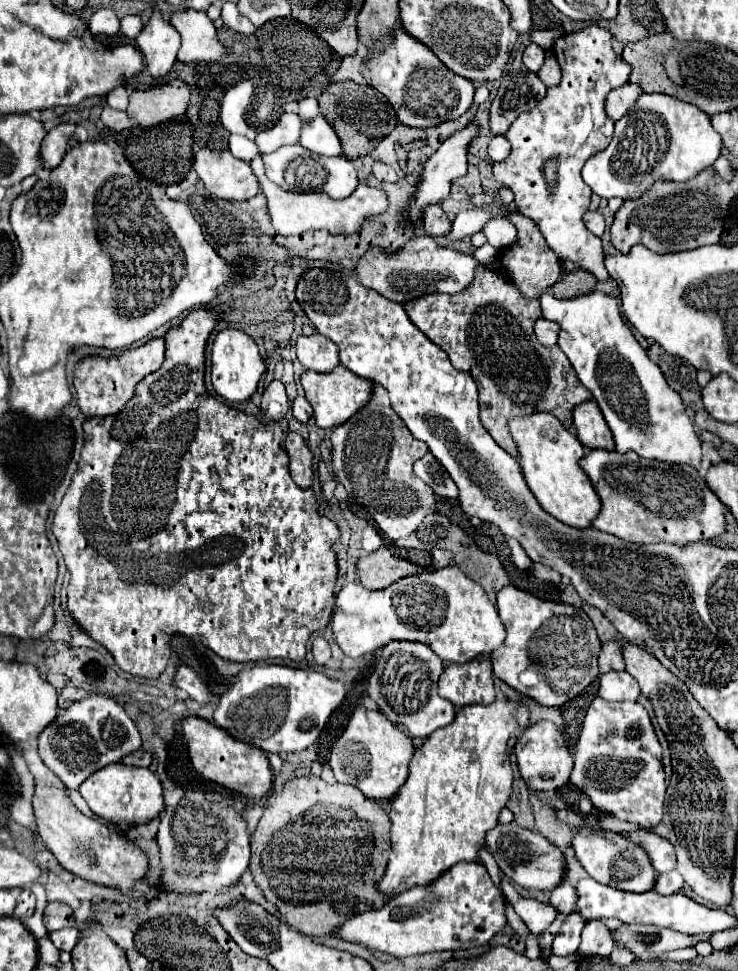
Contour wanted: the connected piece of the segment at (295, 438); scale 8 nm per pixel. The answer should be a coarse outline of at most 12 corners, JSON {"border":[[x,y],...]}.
{"border":[[289,432],[285,450],[291,476],[301,488],[313,480],[313,454],[299,434]]}

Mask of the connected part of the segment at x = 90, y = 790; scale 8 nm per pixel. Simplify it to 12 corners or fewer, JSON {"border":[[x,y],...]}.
{"border":[[109,764],[79,788],[123,832],[163,808],[149,768]]}

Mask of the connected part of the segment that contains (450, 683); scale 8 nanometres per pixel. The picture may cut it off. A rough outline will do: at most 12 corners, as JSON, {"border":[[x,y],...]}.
{"border":[[491,662],[447,664],[439,692],[457,708],[493,704]]}

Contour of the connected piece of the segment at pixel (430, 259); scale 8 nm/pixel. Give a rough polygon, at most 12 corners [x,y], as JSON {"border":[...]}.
{"border":[[413,238],[401,252],[369,250],[363,286],[393,302],[461,292],[477,260]]}

